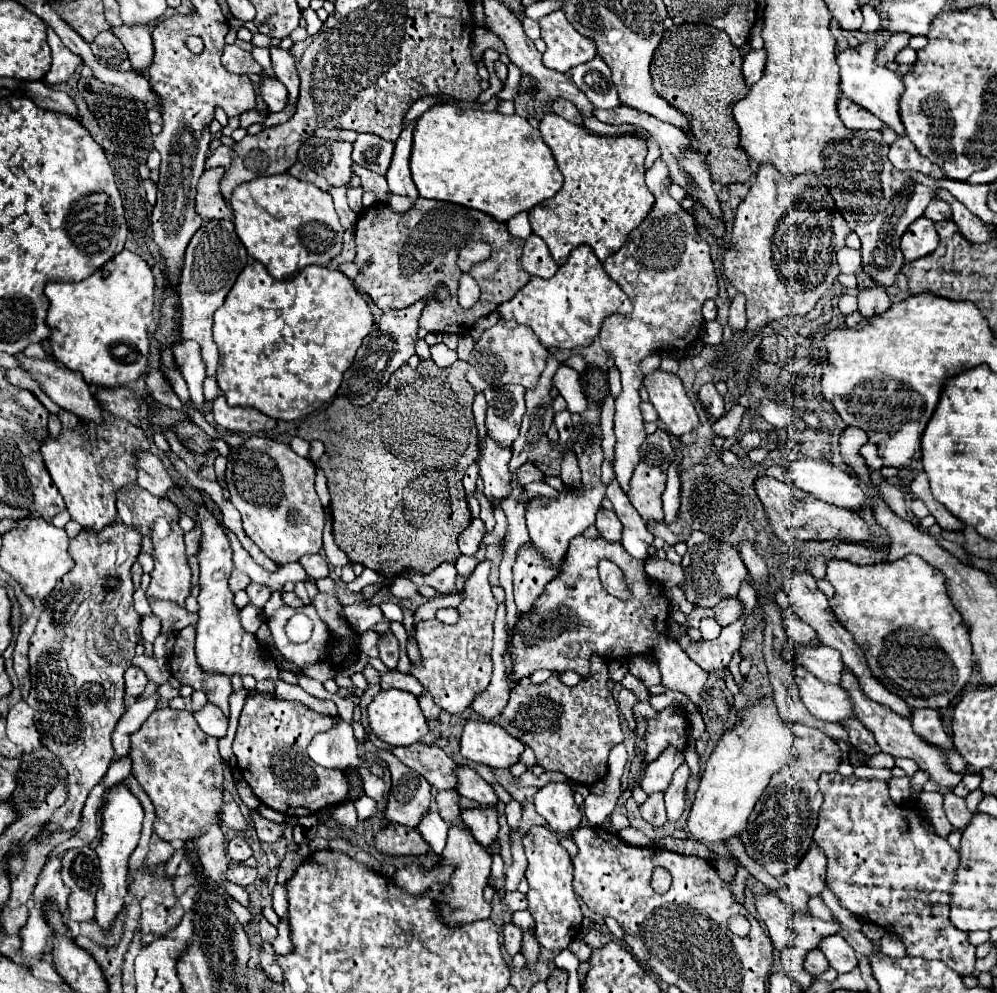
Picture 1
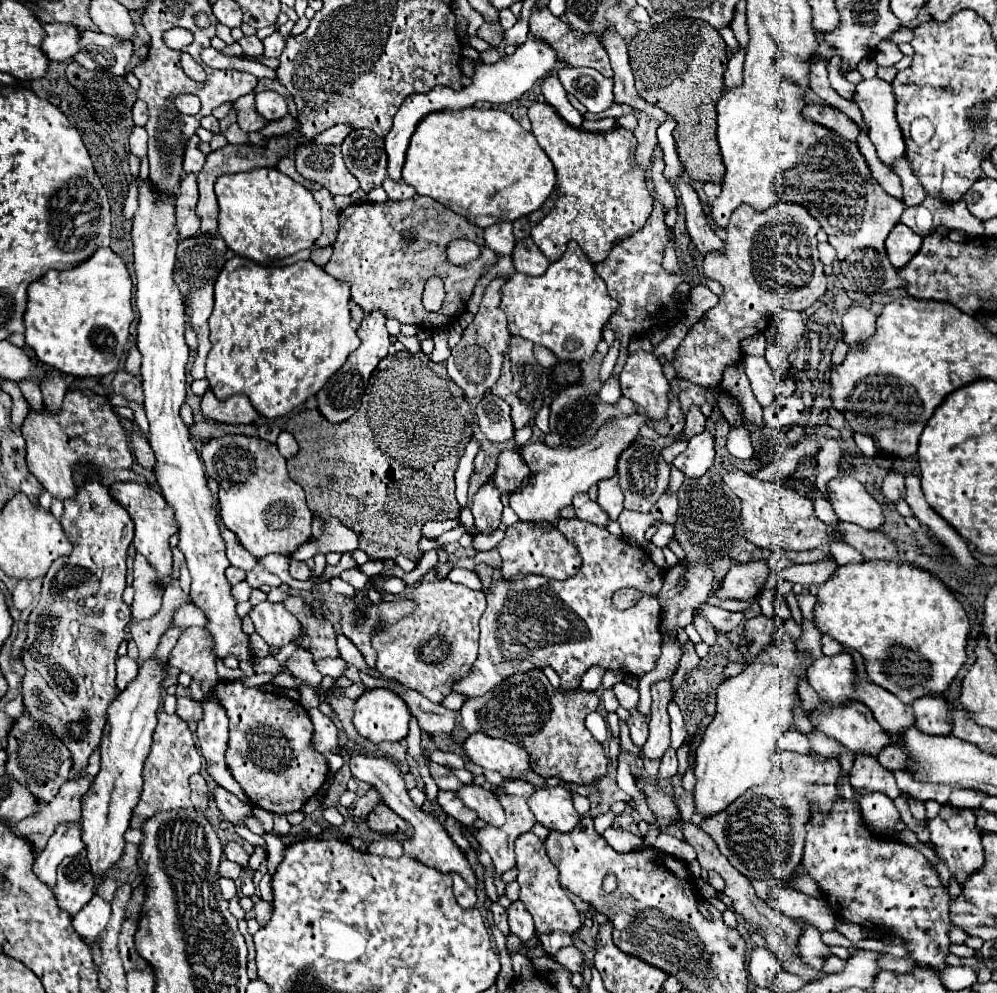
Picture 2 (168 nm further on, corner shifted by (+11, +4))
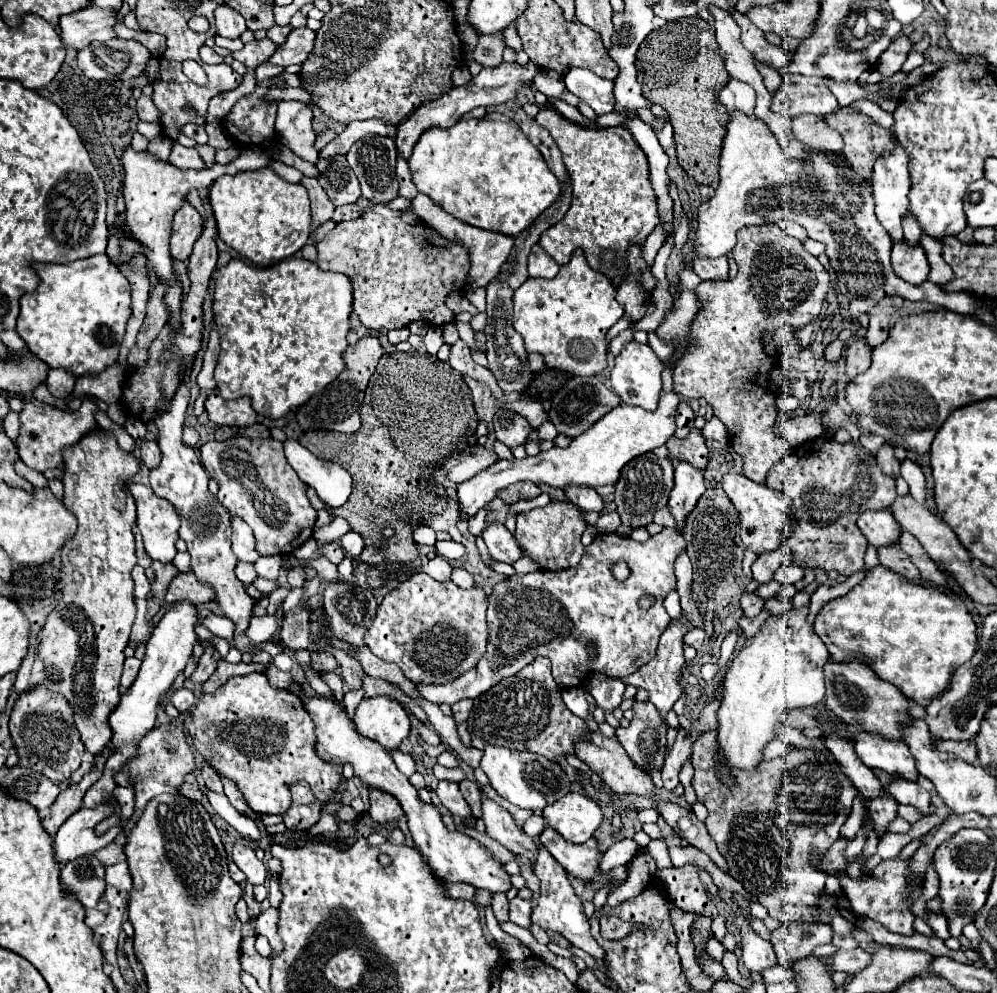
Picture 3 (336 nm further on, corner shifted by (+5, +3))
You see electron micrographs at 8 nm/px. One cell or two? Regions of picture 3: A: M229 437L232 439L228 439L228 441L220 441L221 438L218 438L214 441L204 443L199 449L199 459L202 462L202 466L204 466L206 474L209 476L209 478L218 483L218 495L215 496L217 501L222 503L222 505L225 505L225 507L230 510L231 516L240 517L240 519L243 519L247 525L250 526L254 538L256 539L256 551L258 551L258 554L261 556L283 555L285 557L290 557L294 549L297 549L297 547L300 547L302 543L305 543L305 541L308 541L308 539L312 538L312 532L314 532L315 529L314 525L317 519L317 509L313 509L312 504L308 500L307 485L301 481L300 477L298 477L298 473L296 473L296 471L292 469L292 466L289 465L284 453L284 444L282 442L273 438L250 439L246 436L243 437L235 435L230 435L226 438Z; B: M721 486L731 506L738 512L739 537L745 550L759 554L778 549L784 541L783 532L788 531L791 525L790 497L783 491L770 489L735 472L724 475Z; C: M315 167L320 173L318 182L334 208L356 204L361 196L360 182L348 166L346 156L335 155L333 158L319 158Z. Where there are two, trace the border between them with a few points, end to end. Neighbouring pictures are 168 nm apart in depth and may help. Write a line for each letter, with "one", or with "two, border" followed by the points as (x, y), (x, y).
A: one
B: one
C: one

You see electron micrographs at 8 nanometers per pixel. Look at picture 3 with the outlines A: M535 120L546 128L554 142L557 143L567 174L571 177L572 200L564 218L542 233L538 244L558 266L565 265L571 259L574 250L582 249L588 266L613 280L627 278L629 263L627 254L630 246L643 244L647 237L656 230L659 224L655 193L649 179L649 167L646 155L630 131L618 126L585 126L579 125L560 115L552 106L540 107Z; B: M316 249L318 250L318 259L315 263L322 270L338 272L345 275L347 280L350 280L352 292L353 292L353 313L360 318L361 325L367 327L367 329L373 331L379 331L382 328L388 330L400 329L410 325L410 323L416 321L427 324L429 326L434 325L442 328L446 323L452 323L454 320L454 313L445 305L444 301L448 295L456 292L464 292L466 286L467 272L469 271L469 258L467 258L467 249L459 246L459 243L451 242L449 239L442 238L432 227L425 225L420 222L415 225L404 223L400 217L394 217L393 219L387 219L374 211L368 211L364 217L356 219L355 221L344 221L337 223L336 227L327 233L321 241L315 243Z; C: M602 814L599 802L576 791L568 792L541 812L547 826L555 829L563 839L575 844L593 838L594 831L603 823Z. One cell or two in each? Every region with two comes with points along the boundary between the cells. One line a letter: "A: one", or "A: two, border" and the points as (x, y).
A: one
B: one
C: one

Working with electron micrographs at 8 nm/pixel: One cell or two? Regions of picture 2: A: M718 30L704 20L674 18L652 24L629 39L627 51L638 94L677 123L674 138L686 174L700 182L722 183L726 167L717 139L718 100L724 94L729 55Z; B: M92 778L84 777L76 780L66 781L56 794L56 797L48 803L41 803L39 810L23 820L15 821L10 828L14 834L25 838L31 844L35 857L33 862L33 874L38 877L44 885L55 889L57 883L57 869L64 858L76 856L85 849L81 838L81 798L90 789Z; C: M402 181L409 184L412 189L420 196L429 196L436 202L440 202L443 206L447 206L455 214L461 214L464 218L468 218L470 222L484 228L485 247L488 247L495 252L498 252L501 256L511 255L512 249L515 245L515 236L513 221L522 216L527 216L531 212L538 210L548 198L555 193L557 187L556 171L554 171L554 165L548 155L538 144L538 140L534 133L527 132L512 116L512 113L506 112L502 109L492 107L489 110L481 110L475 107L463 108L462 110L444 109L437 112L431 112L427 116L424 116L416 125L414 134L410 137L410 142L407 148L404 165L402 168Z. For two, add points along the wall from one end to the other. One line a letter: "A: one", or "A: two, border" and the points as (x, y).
A: one
B: two, border (79, 824), (76, 822), (61, 823), (50, 835), (45, 846), (36, 857)
C: two, border (512, 222), (500, 220), (484, 229)

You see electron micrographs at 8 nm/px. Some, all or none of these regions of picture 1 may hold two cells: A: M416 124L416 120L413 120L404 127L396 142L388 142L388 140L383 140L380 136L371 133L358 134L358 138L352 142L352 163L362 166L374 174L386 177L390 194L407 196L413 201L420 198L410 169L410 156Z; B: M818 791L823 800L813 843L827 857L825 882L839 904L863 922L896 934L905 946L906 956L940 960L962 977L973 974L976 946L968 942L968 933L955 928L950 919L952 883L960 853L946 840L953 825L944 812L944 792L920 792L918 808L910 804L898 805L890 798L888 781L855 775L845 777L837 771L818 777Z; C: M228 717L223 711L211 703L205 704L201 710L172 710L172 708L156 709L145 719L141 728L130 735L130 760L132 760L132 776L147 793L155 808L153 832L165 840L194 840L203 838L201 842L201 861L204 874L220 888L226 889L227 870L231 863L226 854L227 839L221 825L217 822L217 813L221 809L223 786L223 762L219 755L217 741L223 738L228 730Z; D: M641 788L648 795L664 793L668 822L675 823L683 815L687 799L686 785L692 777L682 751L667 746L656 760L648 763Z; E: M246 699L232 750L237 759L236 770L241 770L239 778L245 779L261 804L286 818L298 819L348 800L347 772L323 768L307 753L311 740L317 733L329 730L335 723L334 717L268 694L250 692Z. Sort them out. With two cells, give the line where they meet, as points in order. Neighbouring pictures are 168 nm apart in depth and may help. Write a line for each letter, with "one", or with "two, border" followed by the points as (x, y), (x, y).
A: two, border (394, 142), (391, 159), (386, 176)
B: two, border (918, 807), (921, 816), (931, 828), (940, 837), (945, 839)
C: two, border (192, 712), (194, 721), (206, 733), (217, 739)
D: two, border (685, 763), (672, 774), (670, 783), (663, 792)
E: one

